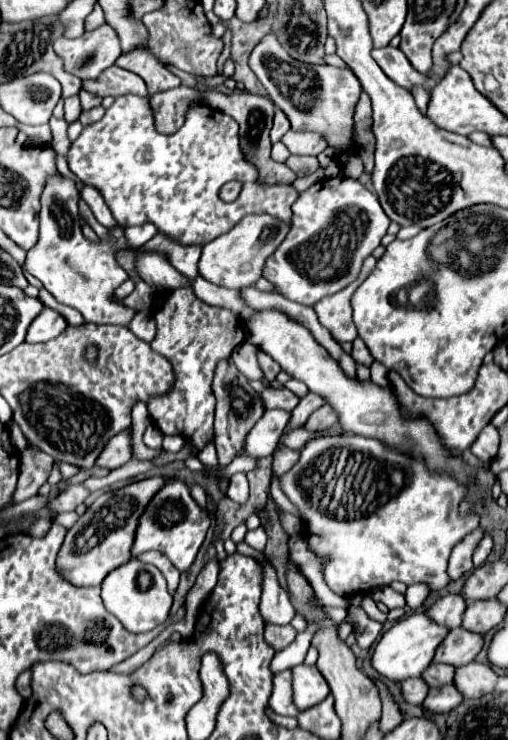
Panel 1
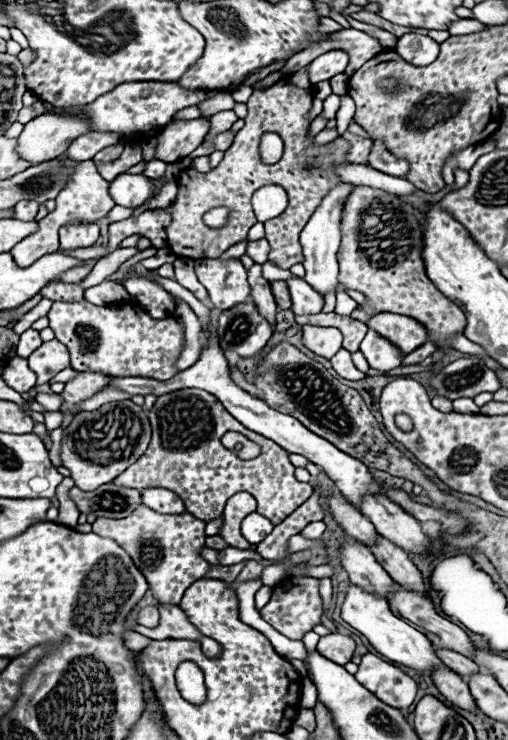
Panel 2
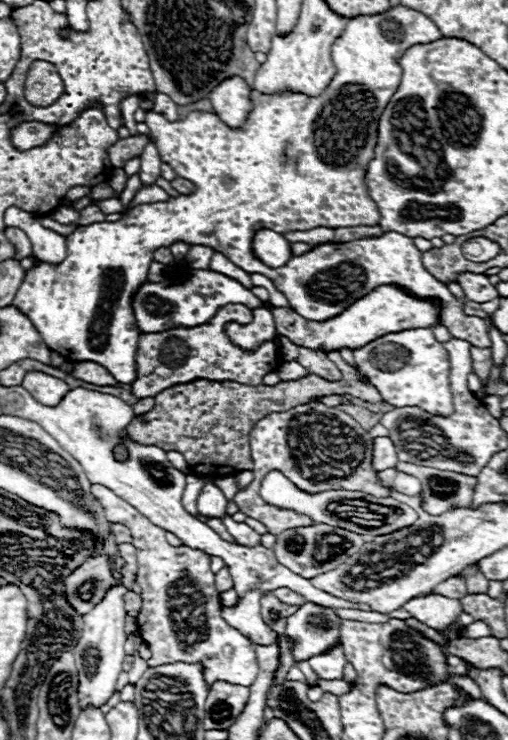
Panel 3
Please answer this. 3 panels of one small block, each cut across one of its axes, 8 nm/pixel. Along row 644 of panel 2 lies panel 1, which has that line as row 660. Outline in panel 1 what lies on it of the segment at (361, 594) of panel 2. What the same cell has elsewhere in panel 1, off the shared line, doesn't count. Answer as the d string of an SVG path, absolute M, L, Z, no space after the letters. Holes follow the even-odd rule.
M412 614L408 618L402 618L378 642L374 656L372 656L372 666L384 678L396 680L396 682L402 682L412 676L420 676L424 672L424 668L428 668L428 664L432 662L436 648L442 644L442 640L448 632L450 632L448 628L436 624L426 614Z

